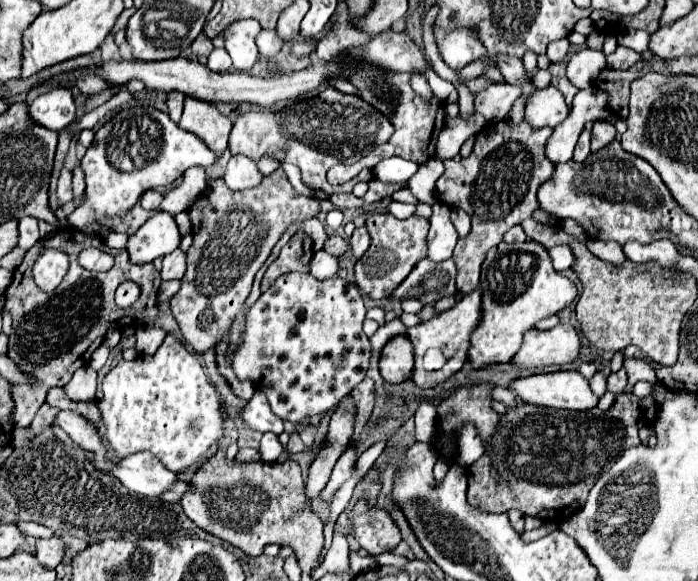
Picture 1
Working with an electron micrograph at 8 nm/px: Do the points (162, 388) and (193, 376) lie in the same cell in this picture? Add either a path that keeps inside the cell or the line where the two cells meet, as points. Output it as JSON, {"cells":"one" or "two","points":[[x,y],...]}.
{"cells":"one","points":[[178,382]]}

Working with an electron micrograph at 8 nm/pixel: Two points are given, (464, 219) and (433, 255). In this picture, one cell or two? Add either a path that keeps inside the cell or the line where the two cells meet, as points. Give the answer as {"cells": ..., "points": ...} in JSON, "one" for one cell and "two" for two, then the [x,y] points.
{"cells":"two","points":[[452,209],[451,221],[455,226],[459,238]]}

